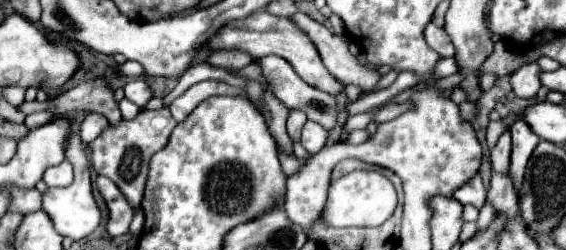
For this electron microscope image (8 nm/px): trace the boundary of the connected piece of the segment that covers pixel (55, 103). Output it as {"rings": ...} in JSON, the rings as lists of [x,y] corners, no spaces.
{"rings":[[[103,79],[81,83],[69,91],[61,91],[59,95],[49,97],[43,103],[23,101],[19,105],[19,111],[25,115],[31,115],[35,111],[47,111],[53,117],[67,115],[71,111],[95,111],[95,113],[105,115],[111,125],[123,121],[119,105],[113,99],[113,91],[109,89],[109,85]]]}

